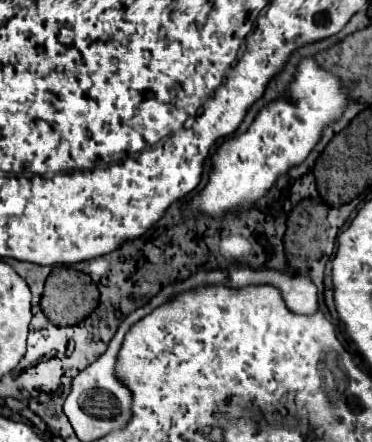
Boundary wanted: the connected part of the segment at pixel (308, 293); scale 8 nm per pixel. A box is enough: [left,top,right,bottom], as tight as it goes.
[276,271,318,315]

